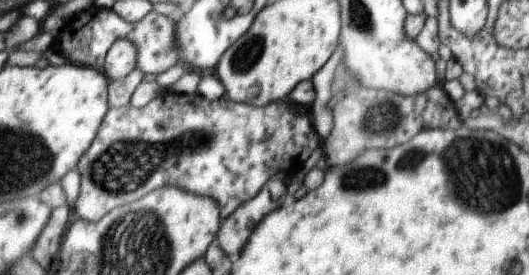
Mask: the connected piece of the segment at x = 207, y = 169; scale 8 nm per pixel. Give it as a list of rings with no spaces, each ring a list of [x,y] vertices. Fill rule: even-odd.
[[[163,93],[143,108],[130,103],[127,107],[109,109],[93,149],[81,157],[79,171],[83,175],[83,189],[79,201],[73,205],[74,217],[90,222],[101,221],[109,209],[139,201],[163,185],[175,185],[201,197],[215,199],[224,220],[257,197],[279,171],[291,175],[313,155],[315,149],[322,150],[321,137],[311,119],[293,108],[293,103],[283,101],[267,107],[253,107],[232,101],[226,94],[209,101],[203,95]]]

